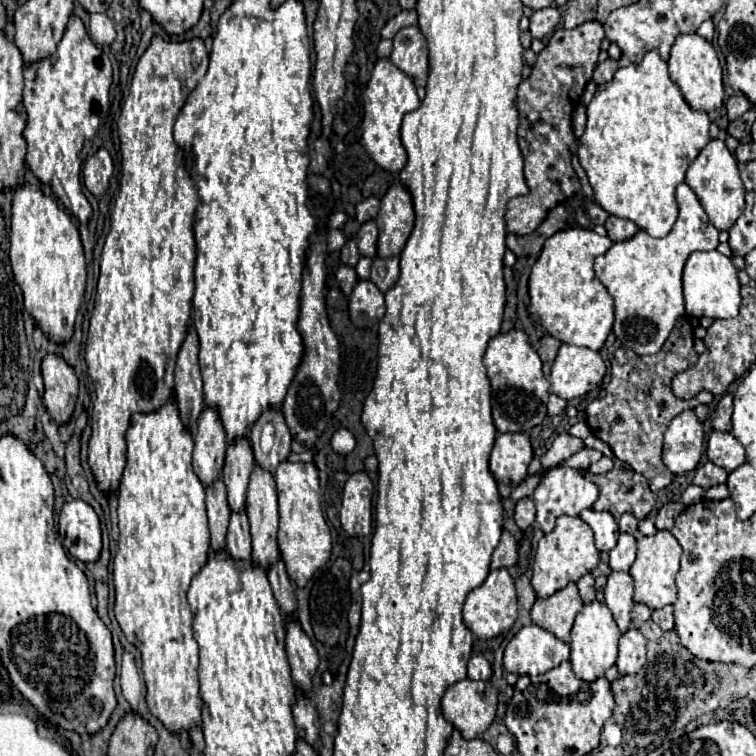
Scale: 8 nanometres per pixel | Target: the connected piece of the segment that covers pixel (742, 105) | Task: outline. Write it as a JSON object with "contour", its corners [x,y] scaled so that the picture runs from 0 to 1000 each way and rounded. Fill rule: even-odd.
{"contour":[[[970,126],[970,128],[964,128],[964,134],[962,134],[962,155],[964,155],[964,160],[972,160],[972,157],[978,157],[993,139],[991,139],[991,134],[988,134],[988,128],[985,126]]]}

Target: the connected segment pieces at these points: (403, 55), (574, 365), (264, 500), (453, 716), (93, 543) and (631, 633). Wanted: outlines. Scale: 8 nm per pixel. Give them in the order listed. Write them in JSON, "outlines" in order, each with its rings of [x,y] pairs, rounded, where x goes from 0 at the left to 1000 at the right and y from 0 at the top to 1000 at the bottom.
{"outlines":[[[[536,36],[520,52],[517,81],[536,94],[552,115],[562,115],[567,102],[565,57],[554,36]]],[[[742,456],[726,496],[729,520],[745,528],[761,528],[790,515],[798,499],[800,480],[790,464],[763,456]]],[[[340,612],[332,623],[329,644],[327,644],[327,681],[332,692],[335,710],[335,734],[332,739],[353,753],[358,742],[364,742],[366,726],[366,649],[364,634],[356,623],[345,620]]],[[[612,898],[591,909],[583,925],[583,943],[612,978],[634,975],[652,954],[657,917],[647,901]]],[[[107,660],[83,668],[78,679],[78,713],[94,737],[126,745],[134,731],[134,692],[123,671]]],[[[835,829],[819,845],[819,869],[816,885],[819,893],[840,893],[853,880],[853,843],[845,832]]]]}

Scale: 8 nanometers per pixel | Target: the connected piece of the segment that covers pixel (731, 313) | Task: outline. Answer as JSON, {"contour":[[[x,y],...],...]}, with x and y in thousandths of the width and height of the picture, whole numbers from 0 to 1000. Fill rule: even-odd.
{"contour":[[[919,332],[906,348],[903,356],[903,388],[906,388],[906,406],[911,417],[919,419],[940,419],[940,422],[967,422],[978,414],[980,390],[978,390],[978,369],[975,356],[970,353],[967,343],[954,337],[951,332]]]}

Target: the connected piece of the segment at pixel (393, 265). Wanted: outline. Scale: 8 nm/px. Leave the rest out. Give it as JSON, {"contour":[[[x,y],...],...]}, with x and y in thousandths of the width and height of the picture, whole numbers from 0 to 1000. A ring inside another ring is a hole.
{"contour":[[[496,340],[491,351],[491,372],[509,388],[528,366],[528,340]]]}

